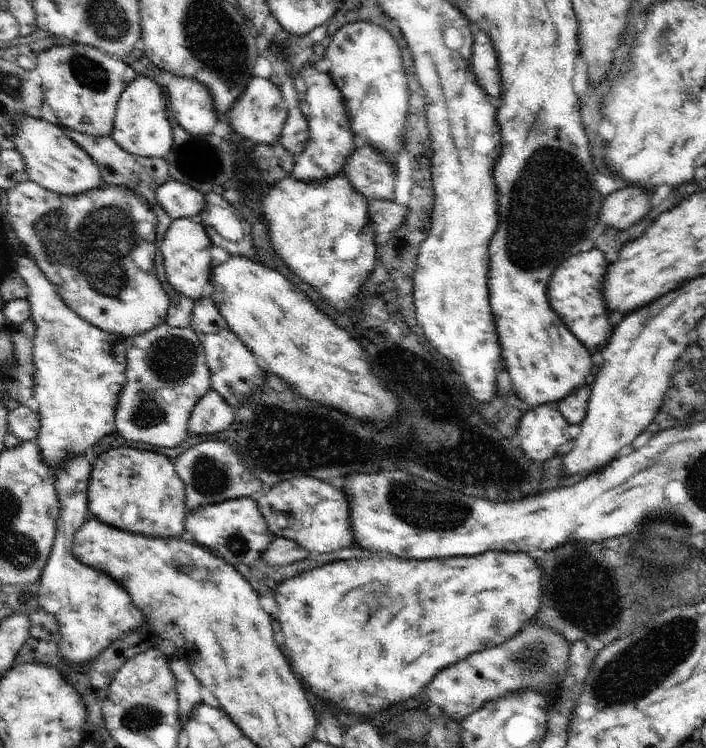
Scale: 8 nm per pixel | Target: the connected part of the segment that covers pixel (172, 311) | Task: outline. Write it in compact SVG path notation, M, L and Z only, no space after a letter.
M157 251L158 259L155 267L158 280L164 286L168 296L170 296L170 308L167 312L167 323L170 326L178 328L188 328L191 321L192 308L194 306L194 300L184 294L178 294L174 287L168 282L166 278L166 272L163 267L163 260L160 257L161 252Z

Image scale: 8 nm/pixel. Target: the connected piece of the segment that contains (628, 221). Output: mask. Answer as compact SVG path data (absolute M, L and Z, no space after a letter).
M622 188L610 194L598 214L598 222L608 224L614 230L626 230L642 220L650 212L650 194L644 194L640 188Z

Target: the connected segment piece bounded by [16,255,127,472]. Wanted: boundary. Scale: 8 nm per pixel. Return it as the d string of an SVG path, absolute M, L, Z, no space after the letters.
M28 255L17 258L16 271L30 290L27 299L36 324L32 349L36 368L34 397L39 404L41 427L35 441L42 460L54 472L68 460L84 456L102 436L116 432L116 406L126 384L125 336L102 330L78 316Z

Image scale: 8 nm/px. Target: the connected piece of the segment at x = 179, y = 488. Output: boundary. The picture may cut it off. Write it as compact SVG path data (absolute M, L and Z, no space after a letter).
M128 447L100 454L91 470L87 497L90 516L108 526L150 538L186 536L186 488L166 455Z

